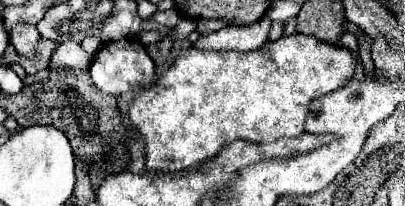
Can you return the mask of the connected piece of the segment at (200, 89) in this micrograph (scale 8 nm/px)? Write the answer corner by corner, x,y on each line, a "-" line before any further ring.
303,33
283,35
277,41
267,41
263,47
247,53
199,51
195,47
181,51
177,61
155,81
155,85
139,93
129,107
129,119
141,131
147,145
145,165
149,169
177,171
191,167
191,163
211,159
213,147
223,147
235,139
271,143
281,137
299,137
305,133
303,123
309,103
347,85
357,63
359,57
347,47
337,47

